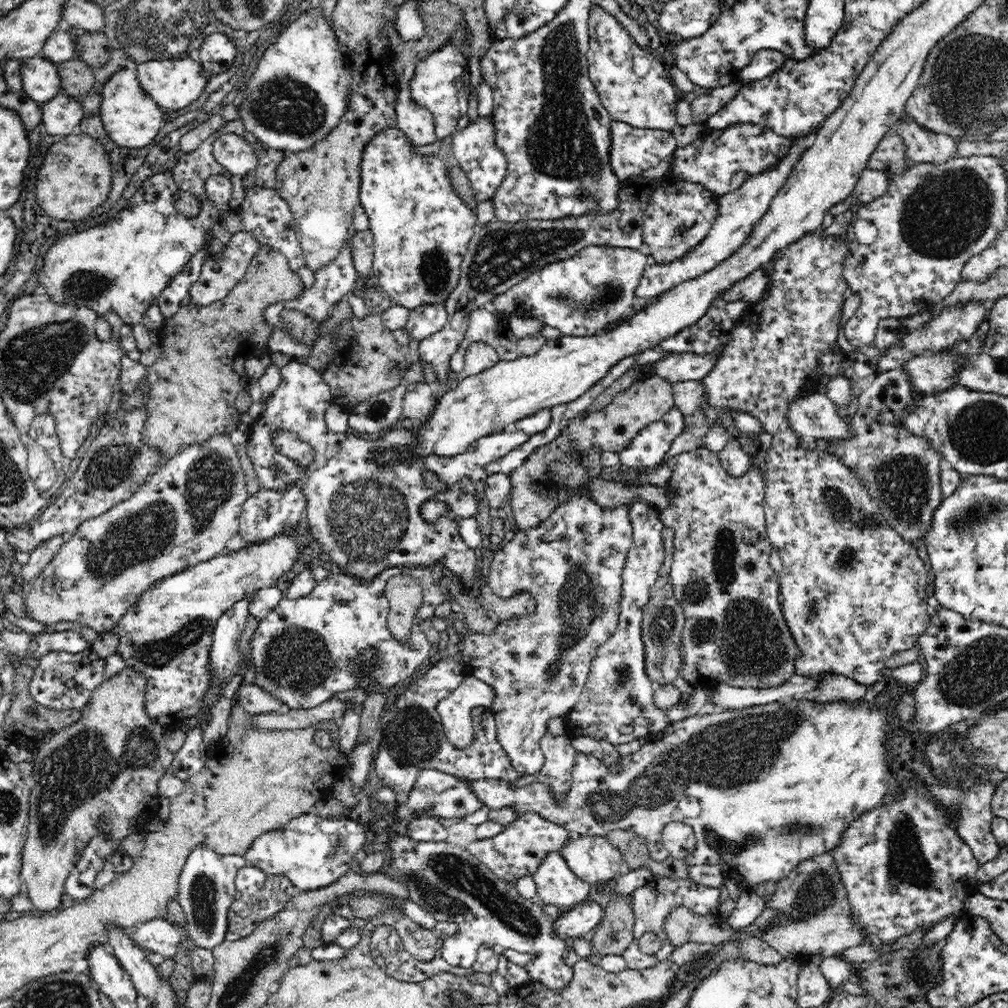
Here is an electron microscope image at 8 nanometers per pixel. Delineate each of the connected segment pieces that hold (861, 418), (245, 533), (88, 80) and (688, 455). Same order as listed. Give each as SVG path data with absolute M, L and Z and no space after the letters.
M894 369L890 370L890 372L884 372L884 374L878 374L878 376L874 378L872 386L864 390L864 392L858 396L858 411L852 414L852 417L848 419L848 436L846 438L840 441L838 441L838 439L828 441L826 438L819 437L816 440L812 440L810 443L805 443L805 446L810 446L811 450L816 450L819 454L834 455L834 458L842 459L842 463L846 465L847 470L850 470L851 474L854 474L855 478L858 478L862 486L866 487L866 491L870 493L871 501L877 504L879 511L882 512L882 518L886 519L886 526L898 532L898 534L909 543L918 540L918 538L924 538L925 544L925 536L928 535L929 528L932 527L933 512L937 511L942 504L942 500L944 500L944 496L941 493L941 460L943 456L941 452L938 452L937 449L932 447L928 439L918 437L918 434L910 433L910 430L906 429L904 416L909 414L912 408L916 408L916 402L918 402L919 398L920 394L914 392L912 383L910 383L910 373L906 373L905 369Z
M298 483L286 487L284 491L266 491L259 486L257 493L248 495L239 521L238 533L242 535L243 549L257 546L276 535L293 535L296 531L301 531L298 526L305 509L306 495L302 494L302 487L298 486Z
M74 58L66 62L56 63L62 93L79 98L90 93L94 86L94 73L90 65Z
M704 446L672 457L669 467L672 469L673 474L664 487L672 502L670 502L670 506L668 506L666 510L659 512L659 517L664 527L674 529L674 552L672 552L672 564L669 575L674 596L678 603L680 603L685 618L682 632L681 655L683 656L683 662L680 676L686 679L686 682L692 684L692 686L700 685L701 688L726 683L728 685L734 685L736 688L763 689L781 686L781 684L790 682L790 680L798 680L796 662L798 658L801 658L802 650L798 649L797 641L794 640L790 634L790 629L782 614L780 583L778 582L778 576L776 576L775 570L769 565L769 558L773 546L767 539L765 521L766 481L764 481L762 469L760 469L760 466L756 465L754 461L751 461L751 465L745 473L737 477L730 475L730 473L723 468L722 463L720 463L717 451L710 450Z

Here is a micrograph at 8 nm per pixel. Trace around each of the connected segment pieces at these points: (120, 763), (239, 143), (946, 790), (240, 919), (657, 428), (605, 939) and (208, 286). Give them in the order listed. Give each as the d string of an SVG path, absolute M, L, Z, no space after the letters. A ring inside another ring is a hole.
M132 668L124 669L118 676L106 679L101 686L96 688L87 702L86 706L82 708L82 716L78 722L68 725L61 731L56 733L50 740L43 742L37 748L37 755L33 762L33 774L31 783L31 795L29 800L29 813L27 816L26 833L23 846L23 858L21 865L21 879L23 888L28 894L28 898L32 901L33 906L43 912L50 914L52 910L57 910L62 896L65 895L65 883L69 874L78 863L78 858L82 856L82 852L89 846L89 840L92 838L106 838L121 840L130 834L140 832L146 822L150 821L153 817L158 815L159 797L158 796L158 782L166 770L171 768L174 760L174 753L165 746L162 736L164 730L162 723L153 721L146 714L144 696L146 690L146 677L135 672ZM106 819L107 829L101 828L101 820Z
M222 134L213 142L213 156L232 175L246 178L258 164L254 147L236 134Z
M991 781L974 782L974 785L964 792L956 787L942 787L942 785L933 786L933 796L941 801L941 804L952 805L952 815L957 821L956 833L966 842L966 845L972 849L973 856L977 862L982 865L990 860L996 860L1000 856L1000 845L996 837L992 834L992 821L994 813L992 812L991 800L994 796L996 784Z
M245 865L237 873L235 879L236 896L229 910L229 931L226 936L230 940L250 934L262 922L281 912L286 903L295 896L298 888L282 874L265 874L261 868Z
M675 406L660 420L636 434L628 447L619 452L621 466L641 470L665 463L668 449L684 428L683 414Z
M614 890L605 895L605 916L591 939L591 948L600 956L621 954L633 943L635 917L631 896L617 896Z
M244 230L236 232L224 245L221 252L210 253L207 255L198 280L190 286L189 295L191 296L191 304L198 306L210 306L212 303L228 296L228 293L238 284L238 281L246 274L250 260L258 249L260 243L254 239L254 233Z

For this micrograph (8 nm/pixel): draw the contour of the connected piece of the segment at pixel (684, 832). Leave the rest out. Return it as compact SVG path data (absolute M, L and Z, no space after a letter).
M682 822L668 823L662 829L662 843L673 858L685 860L695 852L693 828Z

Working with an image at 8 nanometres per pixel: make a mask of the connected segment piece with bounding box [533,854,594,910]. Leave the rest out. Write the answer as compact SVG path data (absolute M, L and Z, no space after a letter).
M560 854L546 856L533 878L539 900L564 910L572 909L574 904L594 896L590 890L591 885L576 877Z

